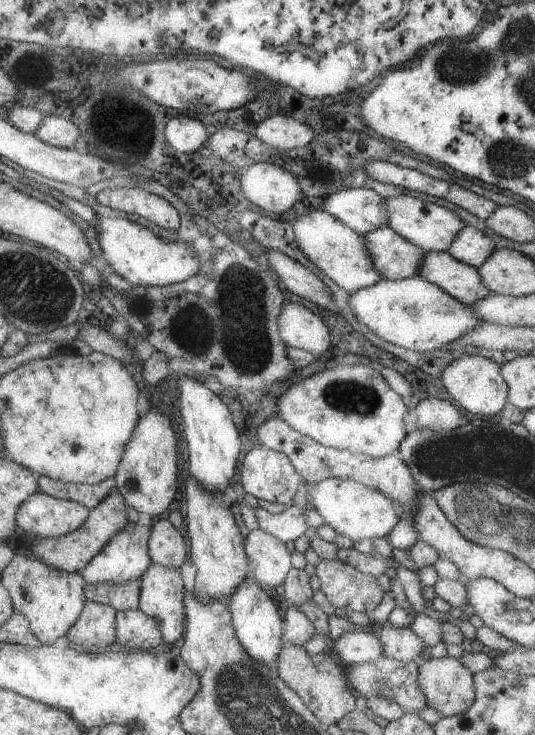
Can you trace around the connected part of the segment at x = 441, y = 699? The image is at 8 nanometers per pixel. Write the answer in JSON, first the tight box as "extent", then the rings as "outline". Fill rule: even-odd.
{"extent":[419,656,476,718],"outline":[[[447,656],[433,657],[420,665],[419,686],[426,692],[427,706],[447,718],[467,712],[476,701],[475,675],[461,660]]]}

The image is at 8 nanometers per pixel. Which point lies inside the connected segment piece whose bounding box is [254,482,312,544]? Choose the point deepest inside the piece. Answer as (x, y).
(291, 524)

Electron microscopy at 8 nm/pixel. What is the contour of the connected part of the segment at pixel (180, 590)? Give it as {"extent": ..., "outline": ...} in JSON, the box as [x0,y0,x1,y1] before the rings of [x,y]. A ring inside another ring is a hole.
{"extent":[140,563,187,642],"outline":[[[161,563],[151,564],[151,568],[143,575],[140,609],[149,616],[155,617],[162,628],[164,642],[177,642],[186,634],[187,614],[185,582],[179,568],[169,568]]]}

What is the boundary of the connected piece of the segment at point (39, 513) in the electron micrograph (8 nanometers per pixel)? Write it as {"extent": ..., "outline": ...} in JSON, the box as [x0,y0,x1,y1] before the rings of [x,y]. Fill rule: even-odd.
{"extent":[18,491,91,538],"outline":[[[39,491],[20,507],[18,526],[42,538],[61,538],[78,531],[90,519],[91,511],[80,502],[58,499]]]}

